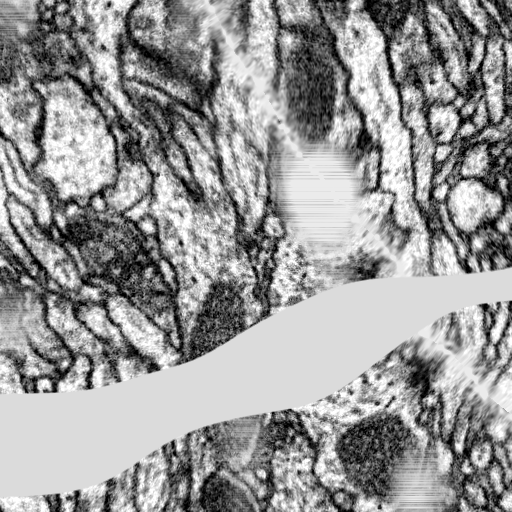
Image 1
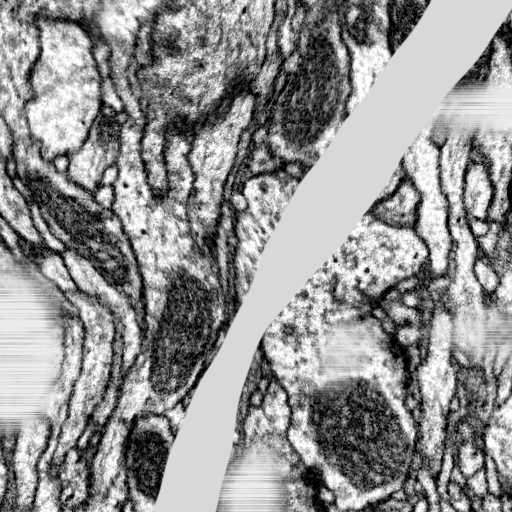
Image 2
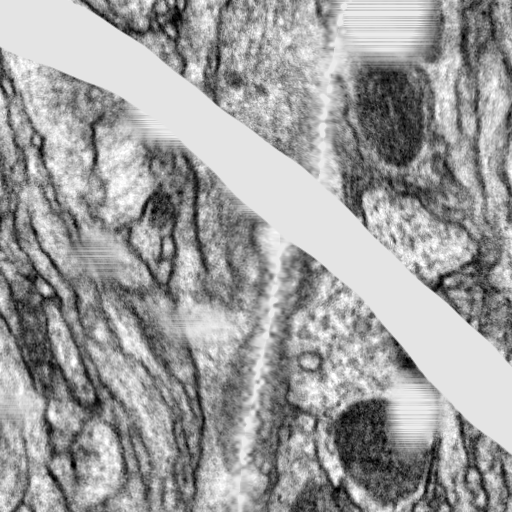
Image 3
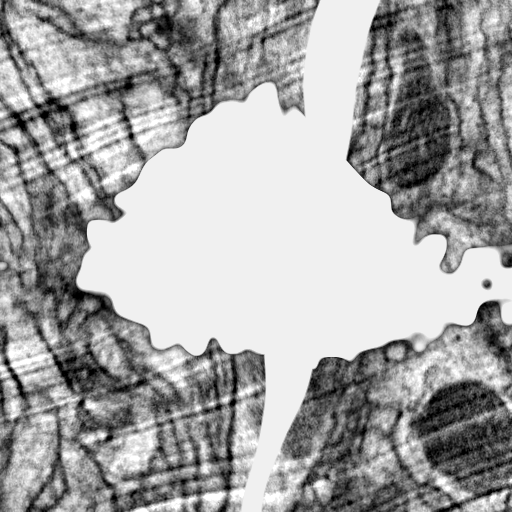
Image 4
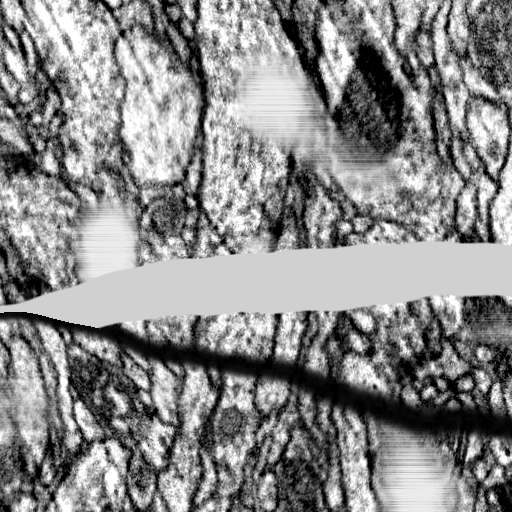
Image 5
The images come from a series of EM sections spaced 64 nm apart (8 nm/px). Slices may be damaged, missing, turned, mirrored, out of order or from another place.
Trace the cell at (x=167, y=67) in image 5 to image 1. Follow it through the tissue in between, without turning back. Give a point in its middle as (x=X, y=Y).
(x=78, y=157)

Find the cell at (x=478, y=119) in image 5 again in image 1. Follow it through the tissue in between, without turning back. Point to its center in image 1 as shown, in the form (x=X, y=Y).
(x=445, y=123)

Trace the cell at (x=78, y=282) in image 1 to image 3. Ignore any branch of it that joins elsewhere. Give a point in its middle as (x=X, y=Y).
(x=55, y=241)

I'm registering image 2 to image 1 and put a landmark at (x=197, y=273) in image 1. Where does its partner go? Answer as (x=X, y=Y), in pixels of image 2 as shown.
(x=154, y=247)

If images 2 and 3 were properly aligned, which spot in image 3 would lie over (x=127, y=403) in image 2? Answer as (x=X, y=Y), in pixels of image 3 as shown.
(x=211, y=493)

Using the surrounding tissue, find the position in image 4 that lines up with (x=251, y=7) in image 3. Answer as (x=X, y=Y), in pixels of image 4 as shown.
(x=251, y=2)

